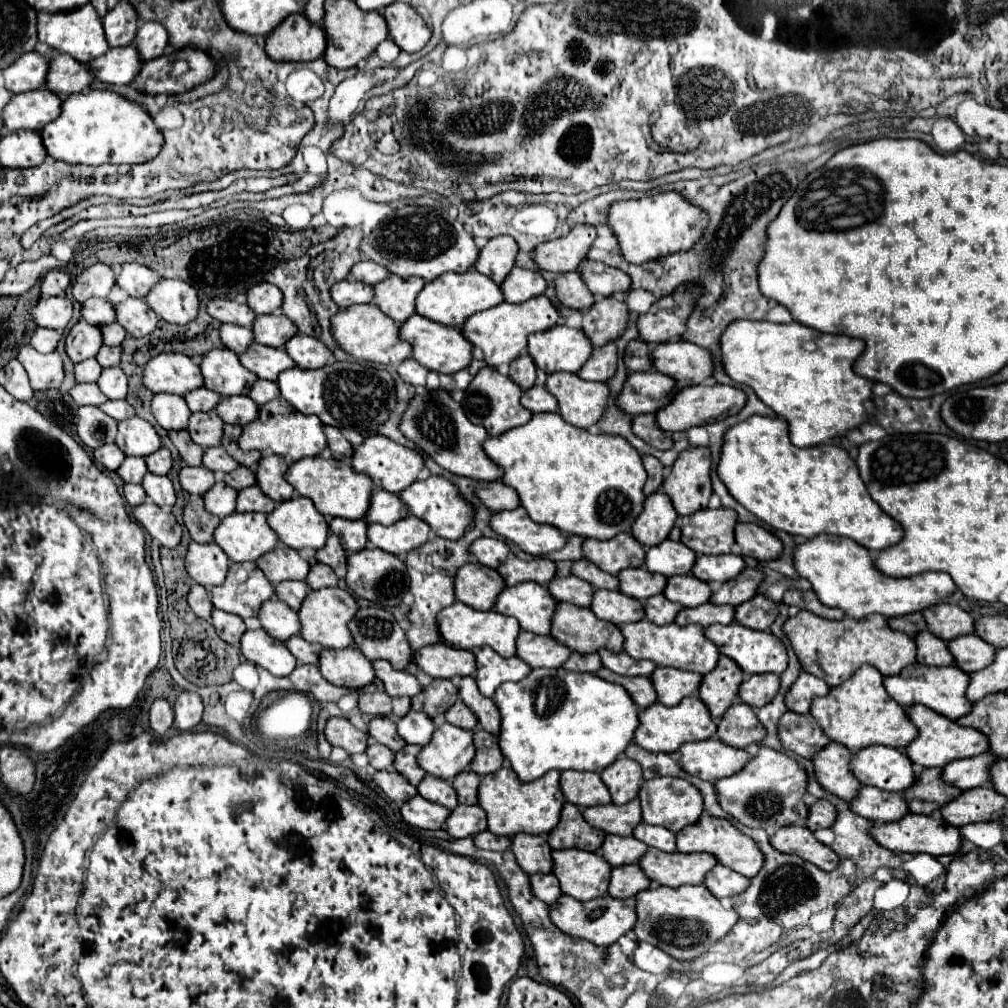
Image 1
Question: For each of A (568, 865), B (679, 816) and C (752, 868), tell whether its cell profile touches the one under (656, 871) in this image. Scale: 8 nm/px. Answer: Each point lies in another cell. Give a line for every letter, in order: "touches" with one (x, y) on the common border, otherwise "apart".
A: apart
B: apart
C: touches (699, 851)

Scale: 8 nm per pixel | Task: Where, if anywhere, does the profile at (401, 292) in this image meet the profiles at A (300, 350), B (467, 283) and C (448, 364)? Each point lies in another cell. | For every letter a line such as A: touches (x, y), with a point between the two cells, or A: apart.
A: apart
B: touches (417, 297)
C: touches (408, 318)

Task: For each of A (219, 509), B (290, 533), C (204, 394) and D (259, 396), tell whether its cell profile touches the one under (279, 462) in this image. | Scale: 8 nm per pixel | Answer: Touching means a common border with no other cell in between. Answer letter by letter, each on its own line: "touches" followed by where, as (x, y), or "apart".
A: apart
B: touches (287, 499)
C: apart
D: apart

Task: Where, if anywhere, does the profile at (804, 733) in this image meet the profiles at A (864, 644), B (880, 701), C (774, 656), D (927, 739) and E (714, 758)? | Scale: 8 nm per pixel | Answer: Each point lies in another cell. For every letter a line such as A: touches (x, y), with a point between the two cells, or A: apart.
A: apart
B: touches (821, 727)
C: apart
D: apart
E: apart

